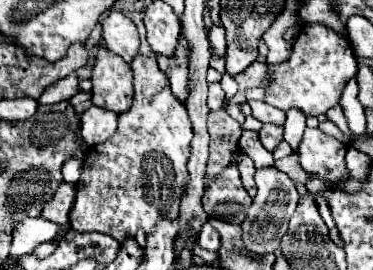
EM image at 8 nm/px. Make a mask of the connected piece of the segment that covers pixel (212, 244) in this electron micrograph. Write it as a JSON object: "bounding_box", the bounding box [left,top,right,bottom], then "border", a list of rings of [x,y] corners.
{"bounding_box":[198,223,220,251],"border":[[[210,223],[202,225],[202,231],[198,235],[198,245],[208,249],[208,251],[218,251],[220,249],[220,235]]]}

